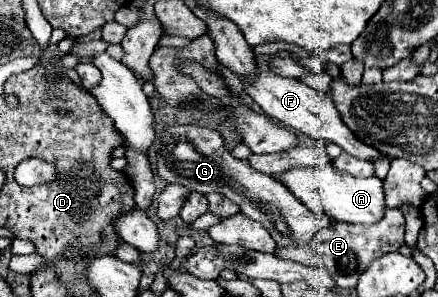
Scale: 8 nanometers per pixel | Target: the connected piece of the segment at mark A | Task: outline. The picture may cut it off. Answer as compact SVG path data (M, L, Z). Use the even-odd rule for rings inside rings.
M331 164L317 168L291 168L275 176L283 182L311 212L327 214L339 222L347 224L375 224L385 214L385 180L377 176L355 178L349 174L337 172Z

